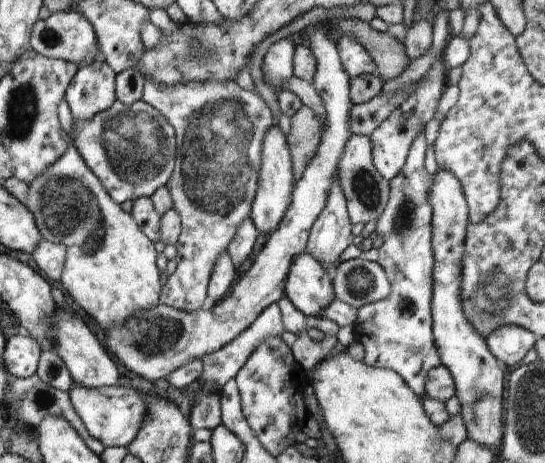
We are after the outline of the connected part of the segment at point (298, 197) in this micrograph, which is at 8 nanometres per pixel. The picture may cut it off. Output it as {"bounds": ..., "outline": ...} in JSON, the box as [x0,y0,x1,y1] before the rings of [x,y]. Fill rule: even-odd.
{"bounds":[105,26,354,381],"outline":[[[324,26],[320,30],[313,28],[309,47],[317,58],[317,71],[312,83],[325,105],[327,120],[324,122],[324,132],[316,156],[293,187],[292,201],[284,219],[278,224],[276,231],[269,234],[266,244],[256,255],[248,271],[233,283],[230,295],[220,300],[209,312],[187,312],[162,304],[149,310],[138,310],[124,326],[105,331],[107,349],[132,373],[148,381],[166,379],[189,361],[201,360],[204,355],[217,352],[230,344],[245,329],[256,323],[270,303],[276,303],[285,296],[286,278],[293,259],[308,249],[312,224],[324,209],[344,146],[352,135],[349,130],[349,113],[354,105],[350,99],[351,77],[344,71],[337,43],[328,39],[328,27]]]}

